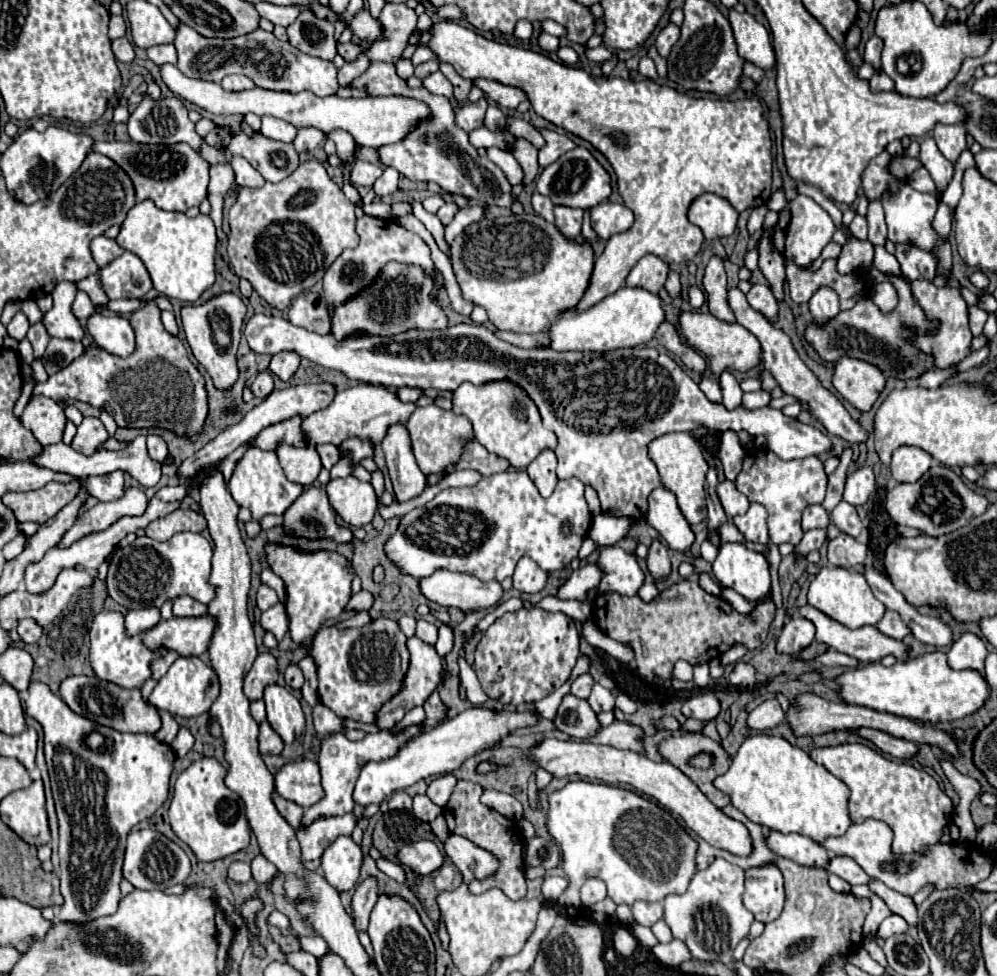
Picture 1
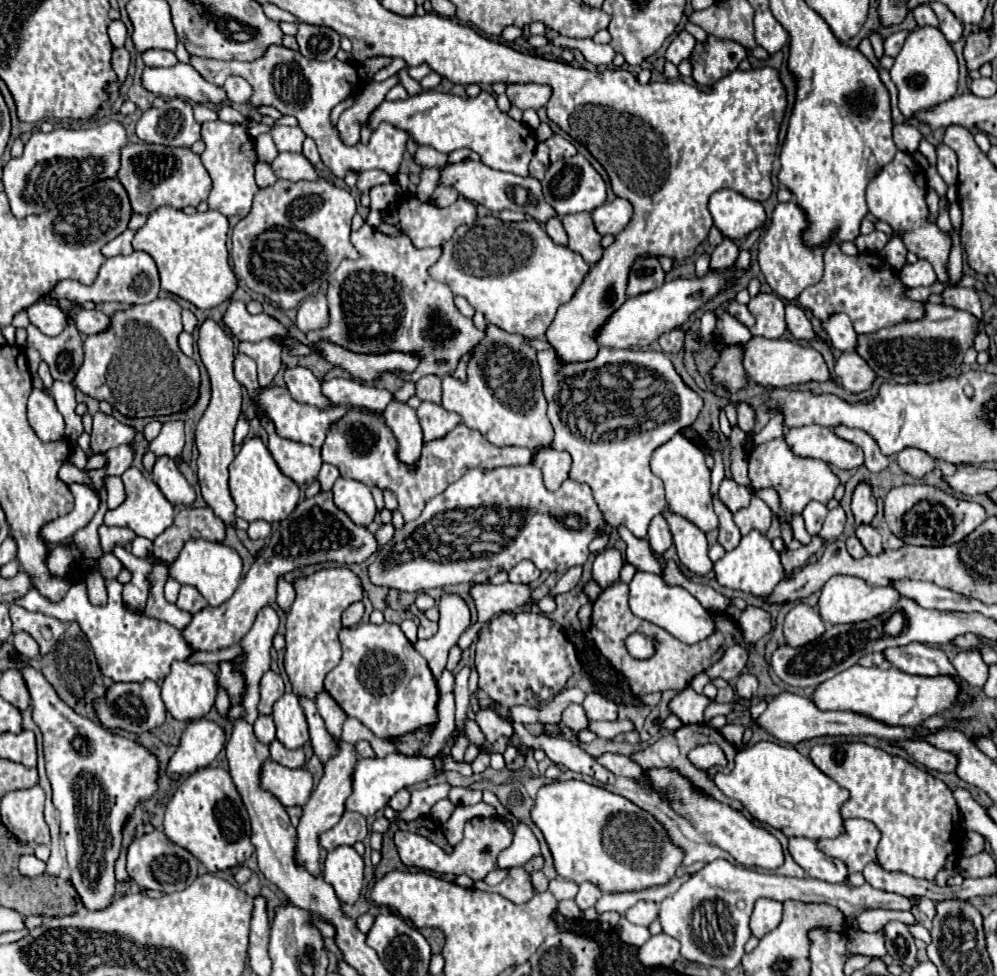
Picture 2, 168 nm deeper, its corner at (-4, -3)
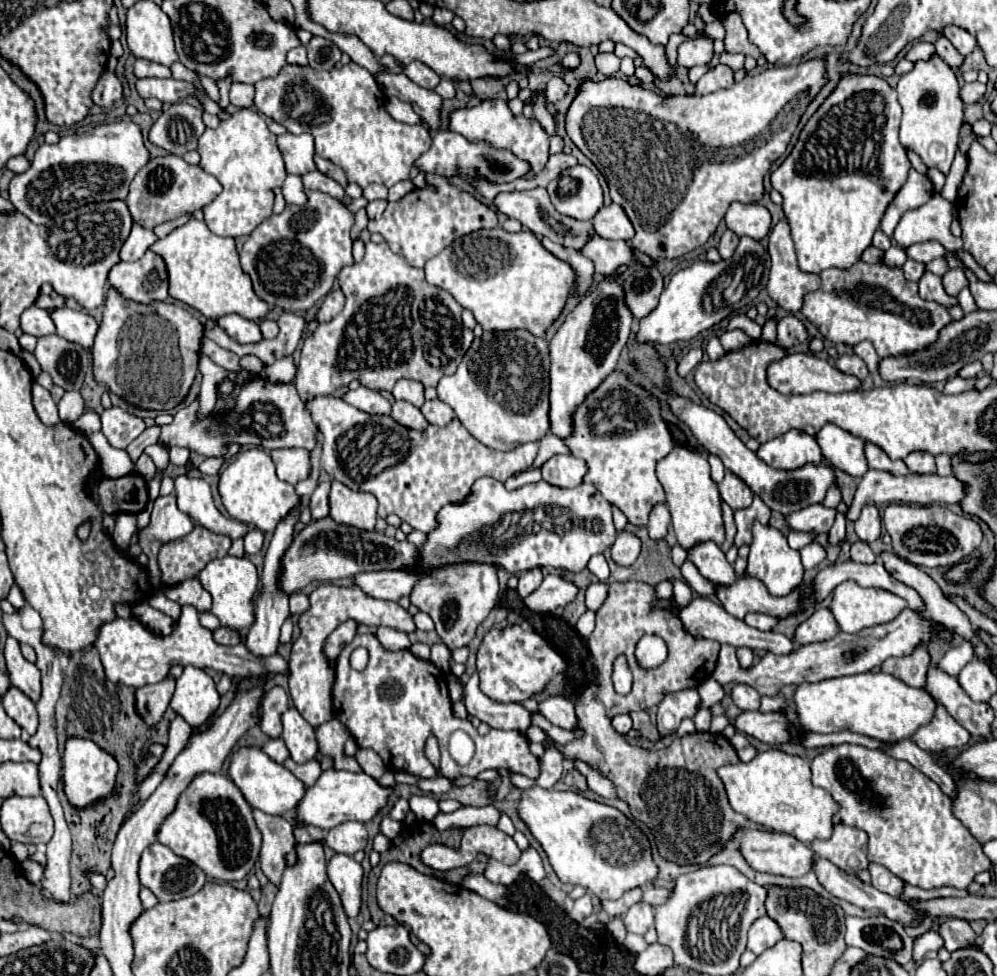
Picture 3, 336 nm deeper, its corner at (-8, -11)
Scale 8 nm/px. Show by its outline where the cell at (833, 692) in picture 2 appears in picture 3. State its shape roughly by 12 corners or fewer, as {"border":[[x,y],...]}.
{"border":[[884,672],[798,684],[806,732],[910,738],[934,700]]}

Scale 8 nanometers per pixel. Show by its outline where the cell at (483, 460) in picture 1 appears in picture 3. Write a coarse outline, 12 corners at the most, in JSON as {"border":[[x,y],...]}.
{"border":[[336,396],[306,408],[322,468],[380,518],[436,528],[478,478],[538,454],[480,444],[454,418],[412,430]]}

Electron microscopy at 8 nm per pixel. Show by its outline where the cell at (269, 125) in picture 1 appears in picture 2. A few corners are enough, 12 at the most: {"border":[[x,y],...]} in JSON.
{"border":[[274,124],[278,152],[300,152],[306,134],[298,126]]}

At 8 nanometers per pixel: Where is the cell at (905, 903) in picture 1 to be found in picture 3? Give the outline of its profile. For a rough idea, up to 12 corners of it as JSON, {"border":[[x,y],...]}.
{"border":[[966,920],[940,924],[944,948],[980,948],[980,940]]}

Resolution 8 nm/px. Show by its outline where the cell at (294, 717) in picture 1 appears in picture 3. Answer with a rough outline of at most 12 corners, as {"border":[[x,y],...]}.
{"border":[[296,708],[282,714],[282,738],[298,764],[318,754],[314,728]]}

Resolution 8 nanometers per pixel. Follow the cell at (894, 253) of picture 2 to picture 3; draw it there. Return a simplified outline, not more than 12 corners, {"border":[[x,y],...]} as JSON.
{"border":[[908,258],[902,266],[912,282],[920,282],[926,272],[926,264]]}

